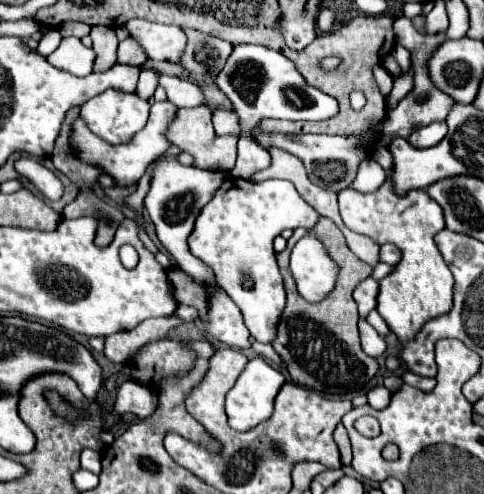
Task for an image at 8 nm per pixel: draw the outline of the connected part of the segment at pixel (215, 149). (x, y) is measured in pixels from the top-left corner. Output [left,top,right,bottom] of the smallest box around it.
[165,107,237,171]

